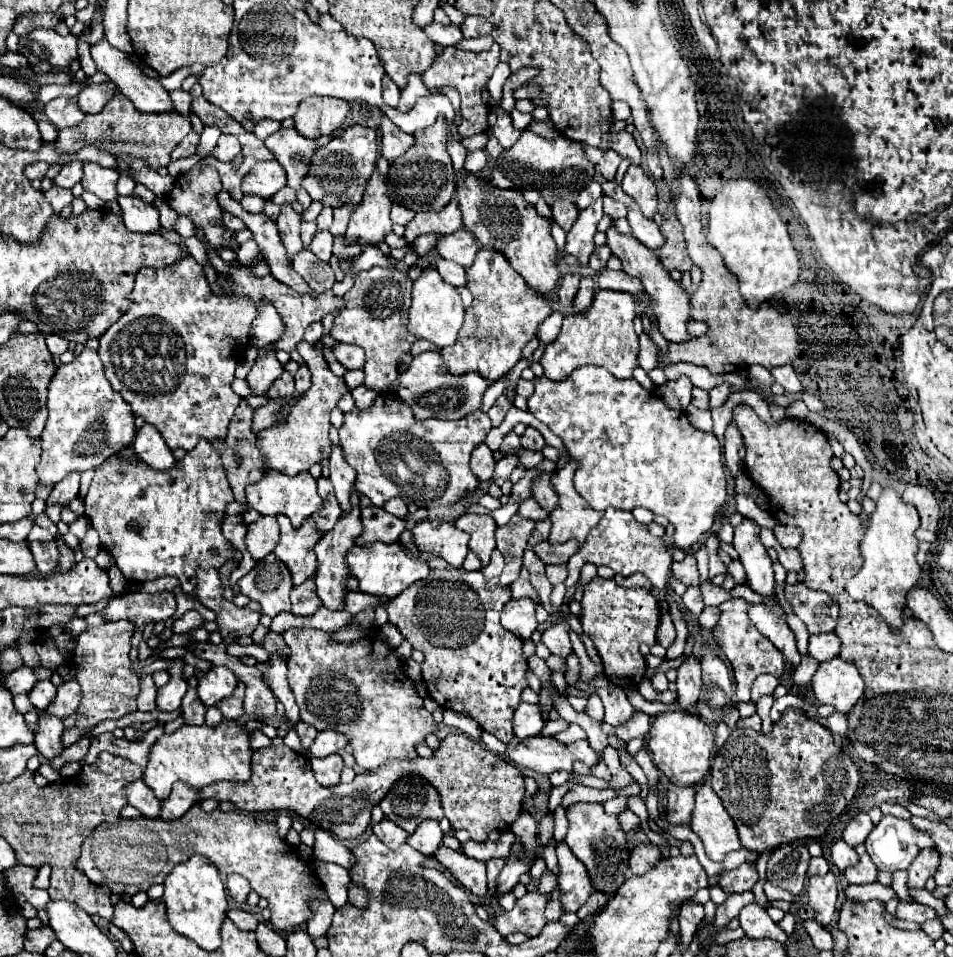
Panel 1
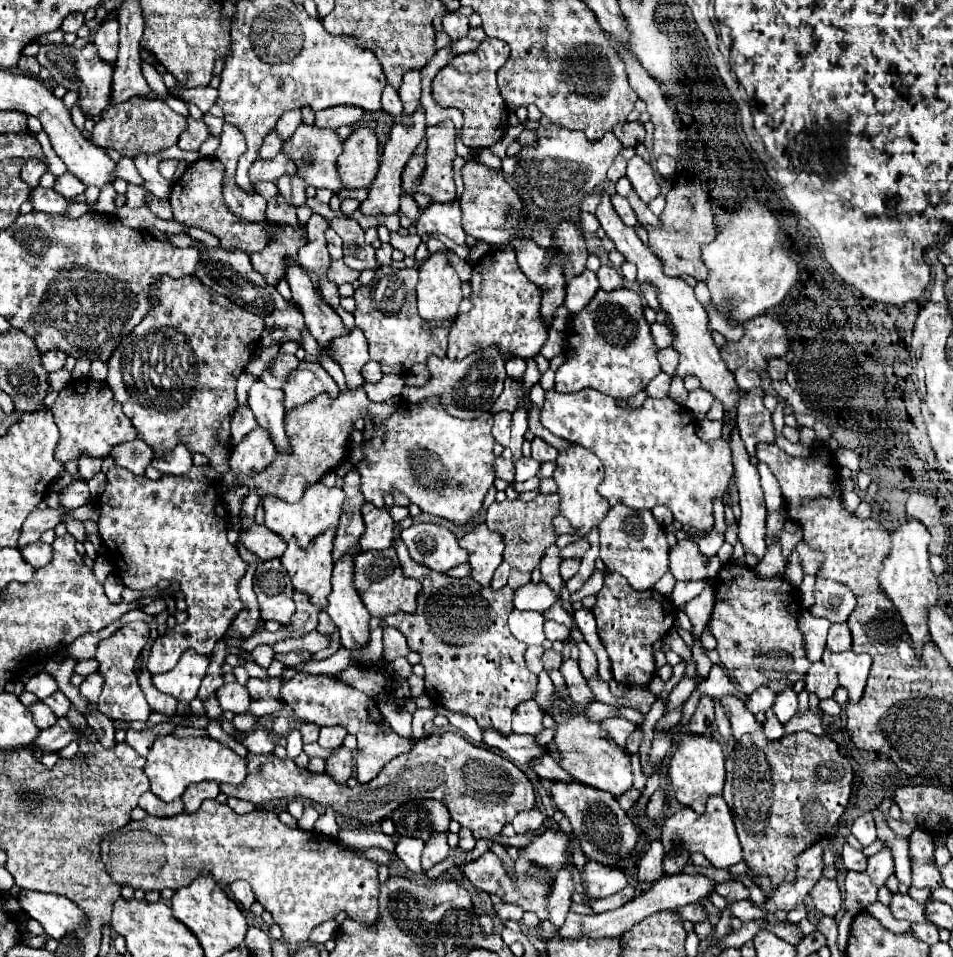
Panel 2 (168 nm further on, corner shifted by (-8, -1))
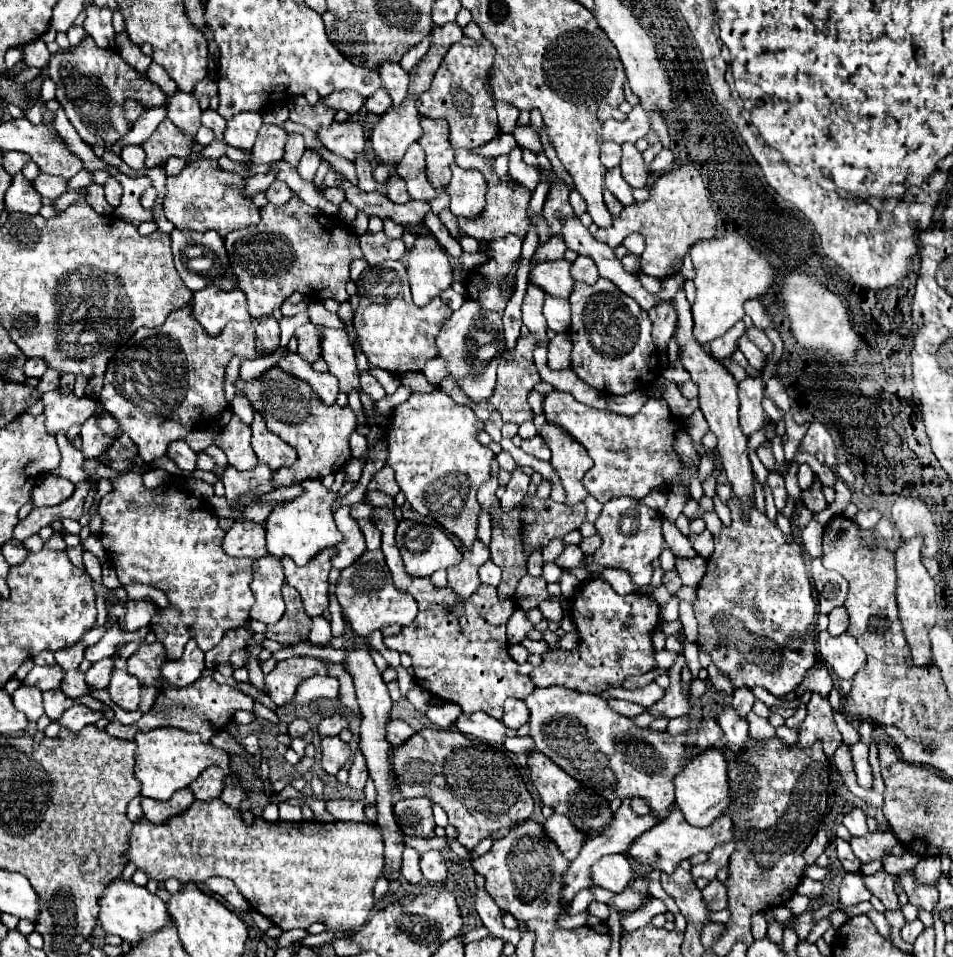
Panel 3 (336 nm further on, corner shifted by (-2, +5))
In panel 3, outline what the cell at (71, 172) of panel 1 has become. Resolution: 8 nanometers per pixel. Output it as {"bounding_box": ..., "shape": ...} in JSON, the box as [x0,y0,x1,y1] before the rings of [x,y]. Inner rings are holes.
{"bounding_box":[32,174,66,200],"shape":[[[38,174],[32,180],[32,186],[40,196],[46,196],[50,200],[56,200],[60,194],[66,192],[66,180],[58,176],[50,176],[50,174]]]}

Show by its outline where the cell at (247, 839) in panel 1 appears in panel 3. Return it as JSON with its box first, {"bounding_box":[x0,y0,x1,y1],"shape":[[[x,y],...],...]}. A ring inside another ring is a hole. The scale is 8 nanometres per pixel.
{"bounding_box":[128,798,384,932],"shape":[[[220,798],[216,800],[196,800],[190,810],[186,810],[180,816],[170,818],[170,822],[166,824],[152,824],[150,820],[140,820],[134,824],[134,830],[130,834],[130,842],[128,842],[128,858],[136,862],[138,868],[142,868],[148,878],[164,882],[168,878],[178,878],[180,882],[194,882],[194,884],[202,884],[204,880],[212,878],[212,876],[222,876],[232,880],[238,886],[238,892],[242,892],[242,896],[254,906],[254,910],[258,910],[260,914],[264,914],[268,920],[272,920],[276,926],[280,926],[282,930],[292,930],[292,928],[308,928],[314,922],[322,922],[326,926],[326,930],[332,932],[354,932],[360,926],[364,926],[368,922],[368,916],[372,912],[372,890],[376,880],[382,874],[382,854],[384,854],[384,842],[382,842],[382,834],[380,830],[376,830],[372,824],[358,824],[358,822],[266,822],[262,816],[256,818],[256,822],[252,826],[246,826],[242,822],[240,812],[228,808]]]}

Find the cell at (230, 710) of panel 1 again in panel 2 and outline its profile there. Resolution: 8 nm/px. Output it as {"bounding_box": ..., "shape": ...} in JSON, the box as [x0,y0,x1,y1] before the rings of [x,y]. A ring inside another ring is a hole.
{"bounding_box":[246,678,280,718],"shape":[[[250,678],[246,684],[248,692],[250,692],[250,708],[248,712],[254,718],[262,718],[268,716],[276,710],[280,710],[280,678],[268,678],[268,680],[258,680],[258,678]]]}

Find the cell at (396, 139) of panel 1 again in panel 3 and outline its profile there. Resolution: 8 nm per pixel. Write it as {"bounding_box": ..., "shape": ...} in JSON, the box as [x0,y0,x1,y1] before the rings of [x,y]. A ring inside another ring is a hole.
{"bounding_box":[396,142,438,200],"shape":[[[414,142],[408,152],[402,158],[402,164],[398,164],[396,174],[406,180],[408,194],[414,200],[434,200],[438,194],[430,186],[426,172],[424,172],[424,150],[418,142]]]}

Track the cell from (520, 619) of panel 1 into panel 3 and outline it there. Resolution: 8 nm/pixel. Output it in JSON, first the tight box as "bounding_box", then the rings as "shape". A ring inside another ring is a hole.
{"bounding_box":[506,608,534,644],"shape":[[[516,608],[514,614],[512,614],[510,620],[508,620],[508,626],[506,626],[506,640],[508,640],[508,644],[518,644],[520,640],[526,638],[526,634],[528,634],[532,628],[534,628],[534,626],[528,622],[524,610]]]}

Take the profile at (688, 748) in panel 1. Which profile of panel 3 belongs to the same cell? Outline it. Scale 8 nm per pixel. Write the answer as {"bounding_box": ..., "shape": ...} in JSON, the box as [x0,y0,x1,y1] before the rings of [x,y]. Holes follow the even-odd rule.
{"bounding_box":[676,748,730,826],"shape":[[[712,748],[706,752],[700,752],[690,766],[686,766],[676,778],[676,804],[682,810],[686,822],[692,826],[708,826],[716,818],[728,812],[730,808],[730,782],[728,782],[728,770],[726,770],[726,760],[720,750]]]}

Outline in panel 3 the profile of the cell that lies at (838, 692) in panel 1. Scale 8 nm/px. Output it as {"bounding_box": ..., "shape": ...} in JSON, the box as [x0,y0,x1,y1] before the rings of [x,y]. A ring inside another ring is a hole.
{"bounding_box":[818,630,866,680],"shape":[[[828,630],[818,634],[818,654],[828,664],[828,668],[844,680],[852,680],[852,676],[866,666],[866,654],[858,646],[856,638],[848,632],[840,636],[830,636]]]}

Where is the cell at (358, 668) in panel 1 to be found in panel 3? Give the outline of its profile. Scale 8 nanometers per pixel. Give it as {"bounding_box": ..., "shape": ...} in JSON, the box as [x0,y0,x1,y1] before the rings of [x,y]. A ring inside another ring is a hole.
{"bounding_box":[348,752,368,790],"shape":[[[356,752],[354,762],[352,762],[352,766],[350,766],[348,786],[350,786],[350,788],[354,788],[354,790],[364,790],[366,780],[368,780],[368,770],[366,770],[364,756],[362,756],[362,752]]]}

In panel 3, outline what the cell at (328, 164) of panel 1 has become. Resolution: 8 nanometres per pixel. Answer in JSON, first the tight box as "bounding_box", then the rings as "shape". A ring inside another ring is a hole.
{"bounding_box":[318,120,364,160],"shape":[[[348,120],[348,122],[332,122],[330,126],[322,126],[318,130],[320,142],[334,154],[354,160],[356,154],[364,152],[364,130],[358,122]]]}

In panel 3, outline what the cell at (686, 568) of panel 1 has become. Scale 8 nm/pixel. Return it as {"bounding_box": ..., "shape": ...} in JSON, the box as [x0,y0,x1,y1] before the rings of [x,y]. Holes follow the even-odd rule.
{"bounding_box":[662,518,696,558],"shape":[[[662,518],[662,534],[664,534],[664,540],[668,542],[670,550],[674,552],[674,556],[680,556],[680,558],[696,556],[696,550],[692,548],[690,540],[686,536],[682,536],[682,532],[674,526],[674,522]]]}

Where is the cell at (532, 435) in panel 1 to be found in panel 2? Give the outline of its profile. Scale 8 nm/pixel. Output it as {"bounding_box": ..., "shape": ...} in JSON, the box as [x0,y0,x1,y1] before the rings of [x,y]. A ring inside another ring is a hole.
{"bounding_box":[532,438,558,462],"shape":[[[534,438],[532,440],[532,458],[536,458],[538,462],[550,462],[558,458],[558,450],[554,446],[550,446],[548,442],[544,442],[542,438]]]}

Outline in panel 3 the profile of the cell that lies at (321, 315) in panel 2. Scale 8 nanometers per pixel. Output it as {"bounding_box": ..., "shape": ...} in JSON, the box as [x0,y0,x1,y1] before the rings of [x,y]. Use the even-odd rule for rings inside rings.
{"bounding_box":[318,326,360,394],"shape":[[[318,326],[322,332],[322,358],[328,364],[328,370],[338,378],[340,382],[340,392],[350,394],[350,392],[358,392],[360,394],[360,370],[356,368],[356,356],[354,356],[354,348],[350,344],[350,338],[344,330],[334,330],[334,328],[326,328],[326,326]]]}

